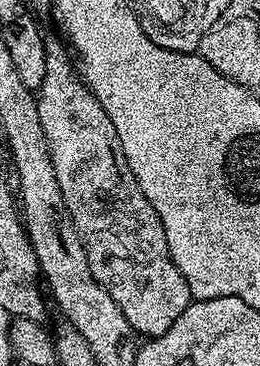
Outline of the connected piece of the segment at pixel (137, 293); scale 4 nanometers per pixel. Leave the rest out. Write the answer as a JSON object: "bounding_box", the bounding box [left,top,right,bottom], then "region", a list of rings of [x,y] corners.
{"bounding_box":[36,36,190,339],"region":[[[50,36],[45,38],[45,42],[44,79],[37,87],[36,96],[40,123],[44,126],[44,139],[48,139],[52,167],[56,167],[56,180],[60,182],[60,191],[64,195],[64,207],[68,207],[74,230],[86,248],[88,267],[92,267],[96,283],[100,283],[100,287],[104,287],[108,295],[116,299],[116,307],[124,311],[124,319],[128,319],[135,334],[146,339],[158,337],[190,306],[190,288],[168,251],[168,239],[152,203],[148,203],[144,191],[140,191],[132,175],[132,167],[128,167],[128,159],[124,159],[120,135],[116,135],[116,127],[112,119],[108,119],[108,111],[104,111],[86,84],[67,46],[62,46],[56,38]]]}

